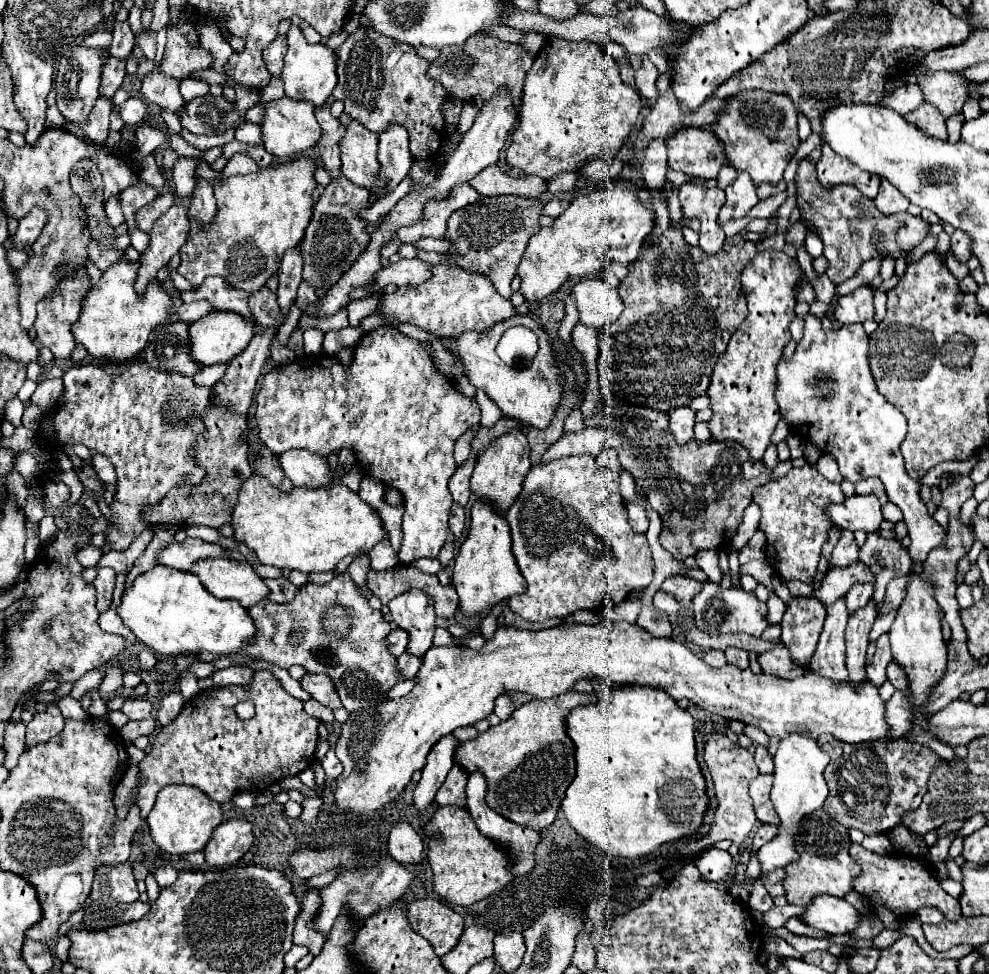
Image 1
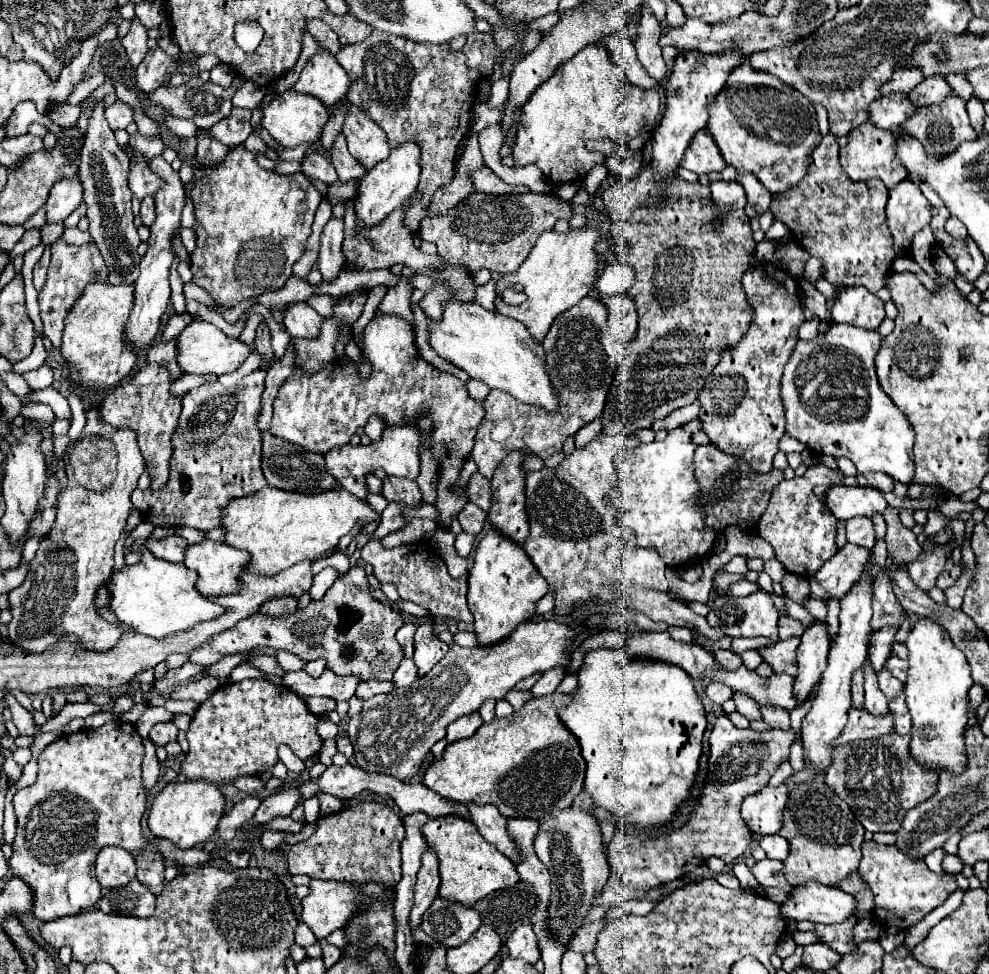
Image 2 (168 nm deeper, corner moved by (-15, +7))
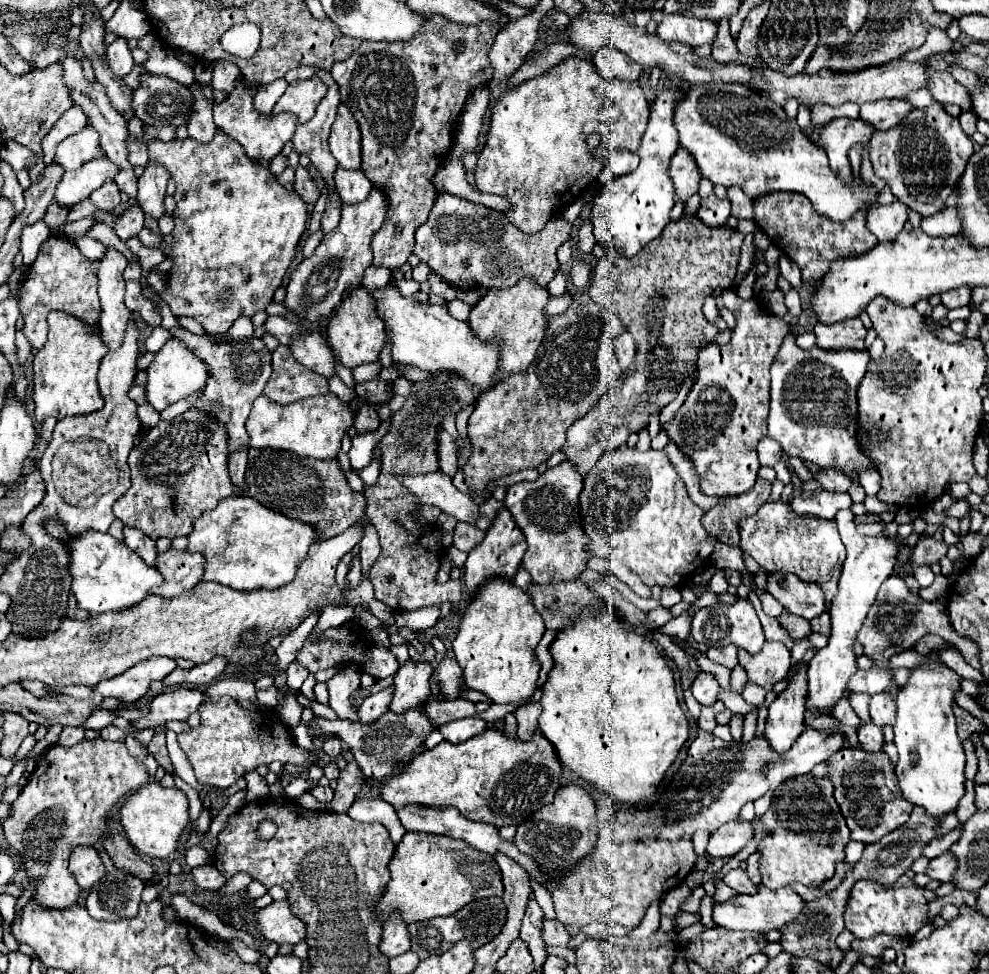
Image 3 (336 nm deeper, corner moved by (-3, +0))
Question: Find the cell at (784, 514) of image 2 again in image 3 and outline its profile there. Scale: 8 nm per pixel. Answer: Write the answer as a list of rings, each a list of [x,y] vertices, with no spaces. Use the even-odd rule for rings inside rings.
[[[767,500],[751,518],[747,518],[745,522],[739,520],[739,534],[741,534],[741,552],[751,556],[761,568],[769,570],[769,572],[781,572],[781,570],[789,570],[791,574],[799,576],[801,580],[813,580],[819,582],[825,592],[827,592],[827,606],[831,604],[831,598],[835,596],[835,586],[839,580],[839,570],[845,558],[845,546],[839,538],[837,526],[833,520],[823,520],[823,518],[815,518],[815,516],[799,516],[791,510],[791,502],[789,500]]]

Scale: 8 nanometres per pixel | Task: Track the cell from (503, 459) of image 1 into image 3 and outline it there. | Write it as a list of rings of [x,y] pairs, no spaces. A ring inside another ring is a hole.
[[[503,508],[497,510],[497,516],[495,520],[491,522],[489,530],[485,532],[485,538],[469,552],[469,558],[465,562],[465,574],[463,574],[463,582],[465,582],[465,592],[467,592],[467,600],[473,596],[473,592],[477,590],[479,582],[485,582],[487,578],[491,576],[505,576],[509,580],[513,580],[519,564],[521,564],[521,558],[527,550],[527,544],[525,544],[525,538],[523,538],[523,532],[519,530],[519,526],[515,524],[513,516]]]

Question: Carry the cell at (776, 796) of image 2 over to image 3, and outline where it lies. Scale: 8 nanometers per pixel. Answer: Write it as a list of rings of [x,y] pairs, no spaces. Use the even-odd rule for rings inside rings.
[[[735,818],[723,824],[719,830],[715,830],[715,834],[711,834],[705,852],[711,854],[711,858],[729,858],[741,852],[751,840],[753,840],[751,822]]]

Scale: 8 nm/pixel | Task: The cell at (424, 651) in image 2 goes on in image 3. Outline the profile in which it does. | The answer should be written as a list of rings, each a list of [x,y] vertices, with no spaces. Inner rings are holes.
[[[407,660],[401,664],[393,678],[395,694],[389,704],[391,710],[403,712],[411,706],[423,706],[429,698],[429,676],[431,676],[431,664],[429,662],[413,662]]]

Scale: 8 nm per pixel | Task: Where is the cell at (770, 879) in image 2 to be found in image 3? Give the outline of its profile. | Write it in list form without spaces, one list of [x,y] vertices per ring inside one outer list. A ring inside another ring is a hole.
[[[735,868],[735,870],[727,872],[725,878],[723,878],[723,882],[725,882],[727,886],[731,886],[733,890],[737,890],[739,894],[755,894],[755,892],[759,890],[759,886],[755,886],[755,884],[749,880],[749,876],[747,876],[747,872],[745,872],[743,868]]]

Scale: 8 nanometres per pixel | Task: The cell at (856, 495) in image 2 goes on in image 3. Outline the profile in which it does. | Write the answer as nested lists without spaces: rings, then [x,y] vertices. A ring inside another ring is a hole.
[[[805,490],[801,496],[791,498],[791,508],[795,514],[809,514],[827,520],[833,520],[841,508],[851,508],[851,506],[853,500],[849,494],[827,492],[827,490],[819,490],[819,492]]]

